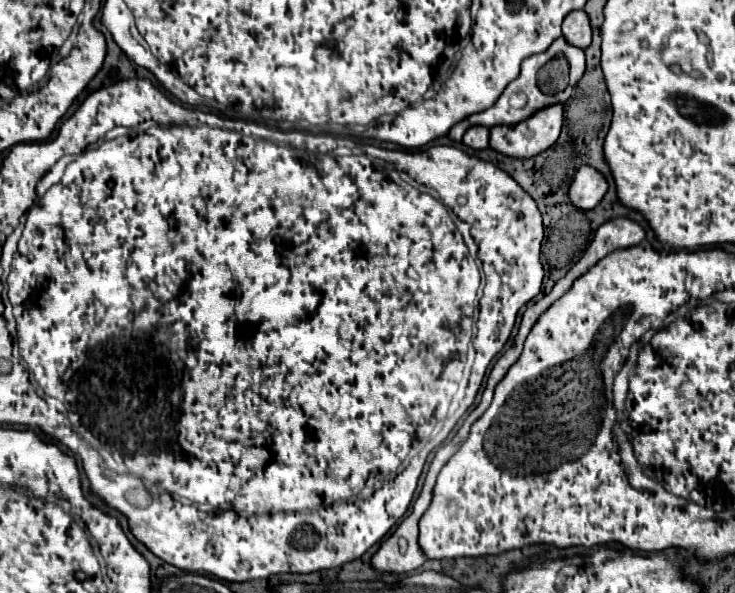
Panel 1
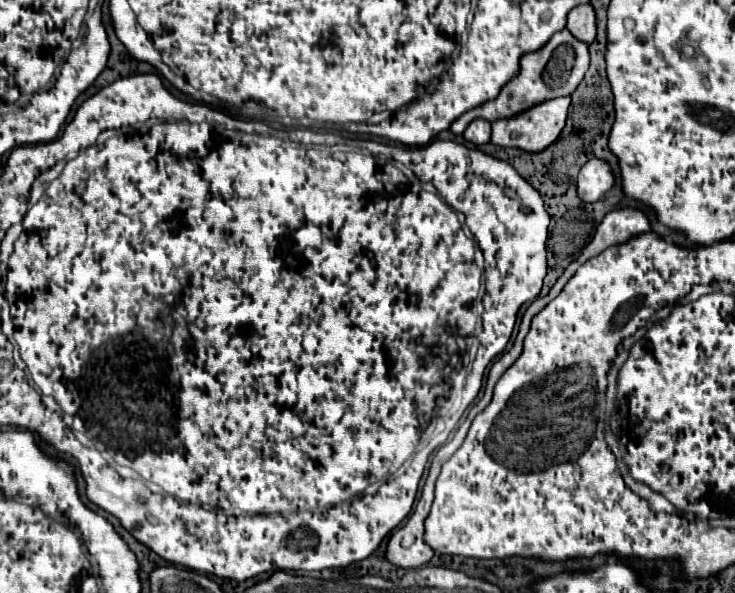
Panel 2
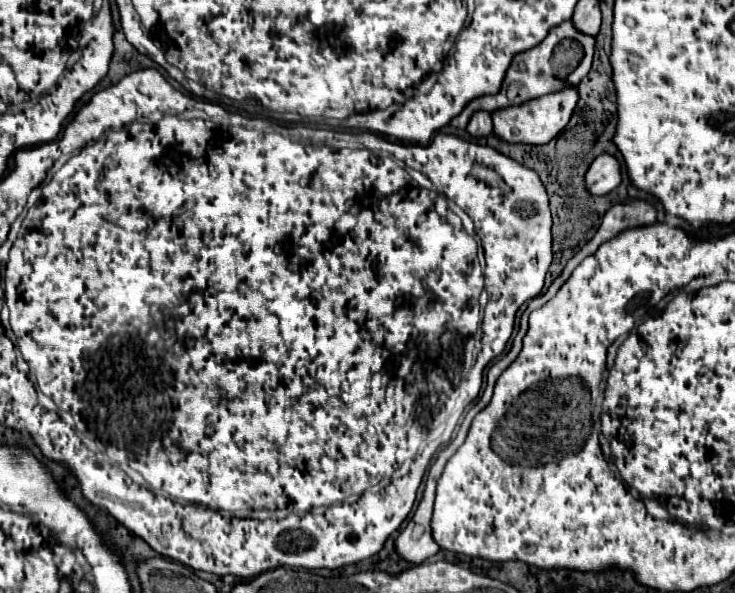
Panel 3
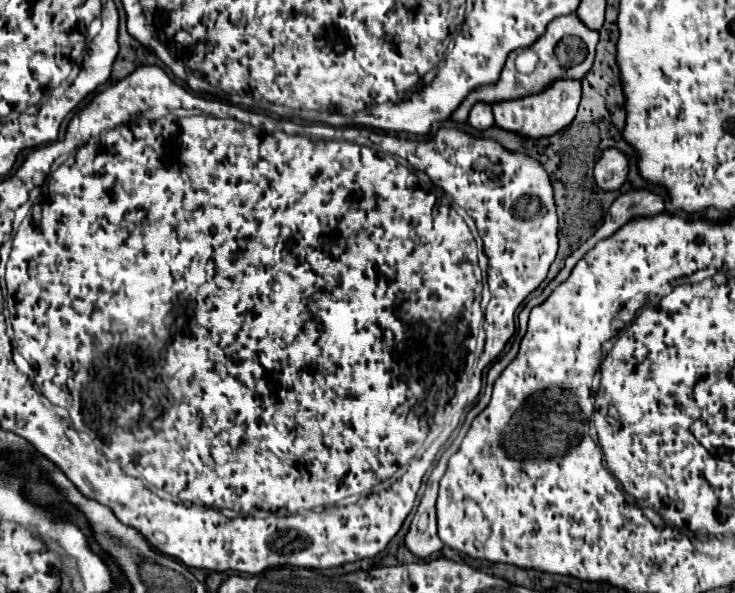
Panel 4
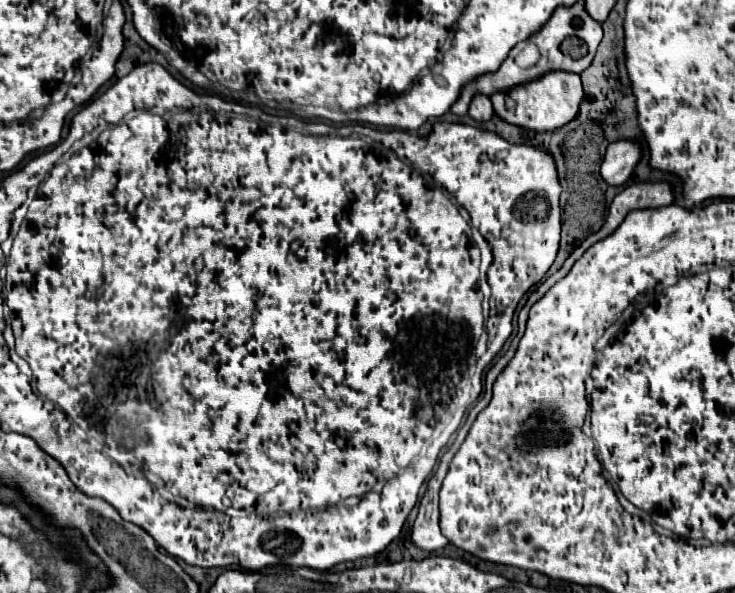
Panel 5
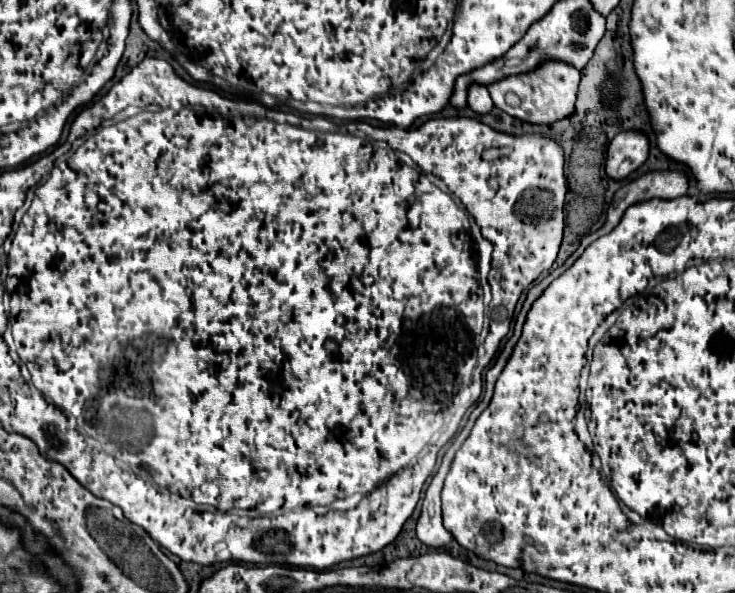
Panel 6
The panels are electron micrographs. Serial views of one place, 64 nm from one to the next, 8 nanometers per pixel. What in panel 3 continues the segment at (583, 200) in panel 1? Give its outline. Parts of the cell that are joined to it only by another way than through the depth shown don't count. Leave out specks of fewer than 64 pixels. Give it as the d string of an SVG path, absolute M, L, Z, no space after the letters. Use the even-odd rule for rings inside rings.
M600 154L586 172L586 186L594 196L602 196L618 188L622 182L622 168L616 156Z

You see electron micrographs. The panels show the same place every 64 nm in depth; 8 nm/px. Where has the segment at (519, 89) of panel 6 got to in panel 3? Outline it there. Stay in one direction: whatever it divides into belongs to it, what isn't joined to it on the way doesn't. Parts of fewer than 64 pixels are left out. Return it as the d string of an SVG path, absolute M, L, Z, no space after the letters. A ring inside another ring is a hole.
M568 86L558 92L528 100L526 104L518 104L512 108L500 108L492 114L494 134L502 136L502 140L510 140L510 142L546 144L564 130L564 126L570 122L574 110L576 110L576 104L578 104L578 90L576 90L576 86Z

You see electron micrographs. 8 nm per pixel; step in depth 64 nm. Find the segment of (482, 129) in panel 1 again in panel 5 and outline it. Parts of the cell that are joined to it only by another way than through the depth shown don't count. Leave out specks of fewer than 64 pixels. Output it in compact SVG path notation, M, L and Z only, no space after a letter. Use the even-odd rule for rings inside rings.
M482 94L474 96L474 98L472 98L472 102L470 102L470 110L468 110L468 114L470 114L476 122L490 120L490 116L494 114L490 98L488 98L488 96L482 96Z

